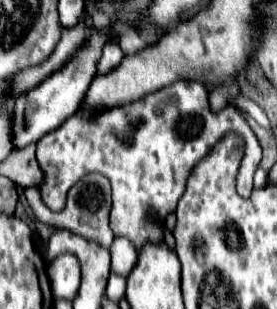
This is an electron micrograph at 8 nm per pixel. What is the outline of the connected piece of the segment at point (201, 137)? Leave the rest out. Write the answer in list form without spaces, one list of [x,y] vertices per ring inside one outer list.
[[[177,81],[125,107],[125,115],[123,107],[109,109],[95,117],[95,121],[83,121],[79,119],[79,113],[71,115],[61,127],[41,137],[37,143],[37,161],[45,173],[41,195],[53,211],[63,209],[65,193],[75,181],[97,171],[109,177],[113,187],[113,233],[127,237],[137,249],[147,243],[163,243],[165,217],[175,211],[193,165],[201,161],[201,157],[205,157],[227,131],[241,133],[245,139],[245,157],[237,175],[237,193],[241,197],[251,195],[253,173],[261,161],[261,145],[245,117],[233,105],[227,105],[217,113],[211,109],[209,91],[203,83]]]

